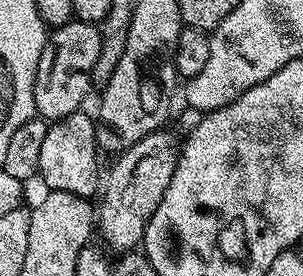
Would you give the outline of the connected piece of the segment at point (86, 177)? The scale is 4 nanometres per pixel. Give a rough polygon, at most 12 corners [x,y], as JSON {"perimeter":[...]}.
{"perimeter":[[84,109],[50,122],[39,151],[46,191],[92,199],[97,122]]}

